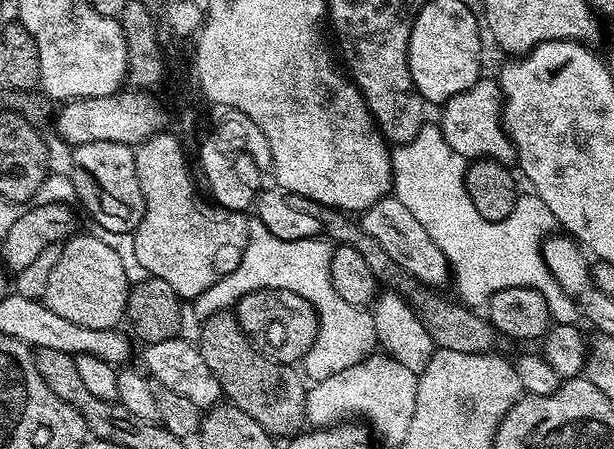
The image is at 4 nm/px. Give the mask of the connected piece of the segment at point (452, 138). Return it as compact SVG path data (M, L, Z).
M479 78L478 83L472 85L472 89L456 93L456 97L441 104L440 126L448 145L452 145L452 149L456 149L456 153L460 153L468 161L484 158L509 164L515 158L515 154L514 145L506 133L506 128L502 126L504 96L497 82L493 78L486 78Z

